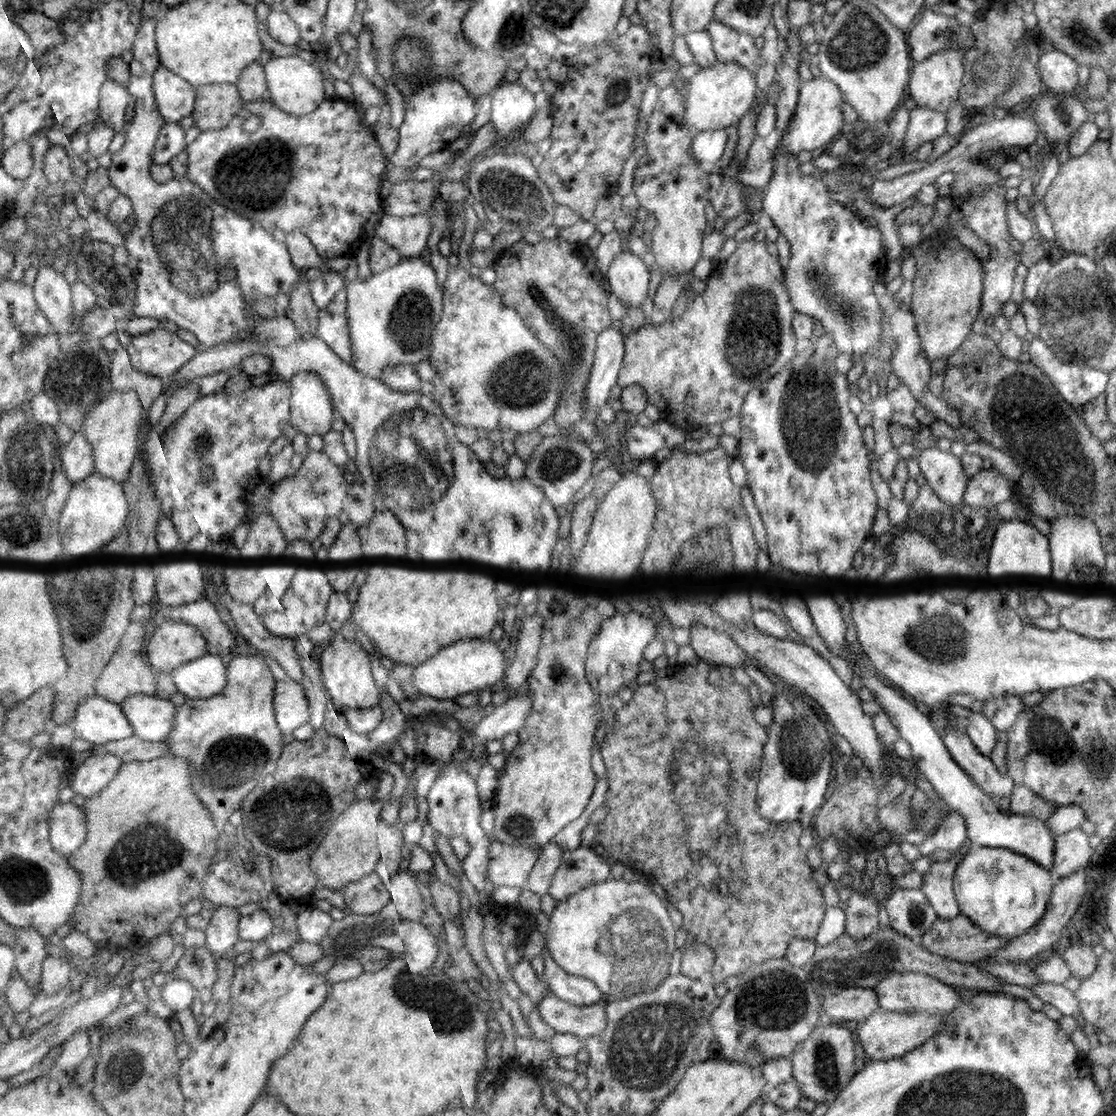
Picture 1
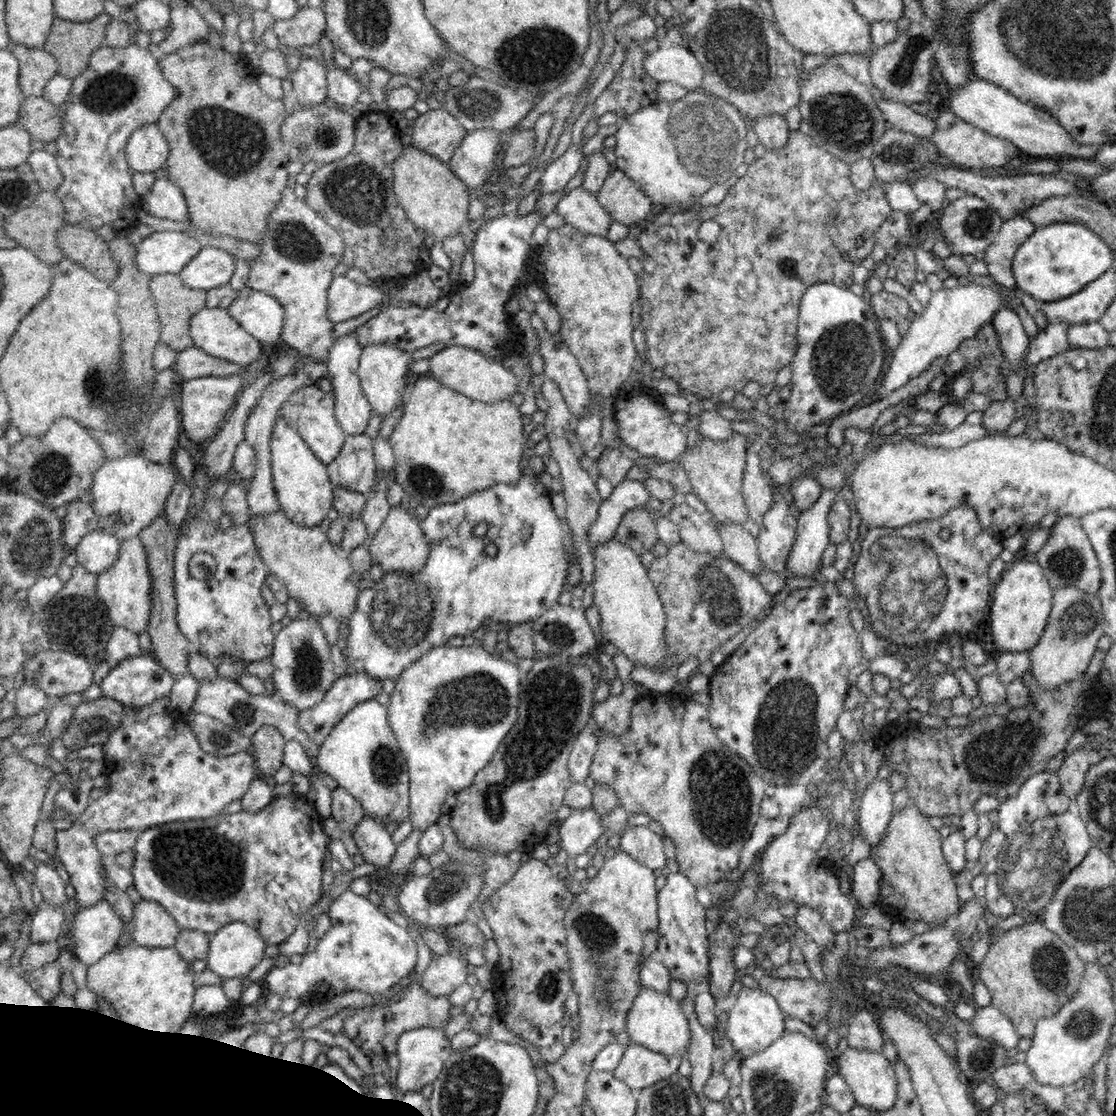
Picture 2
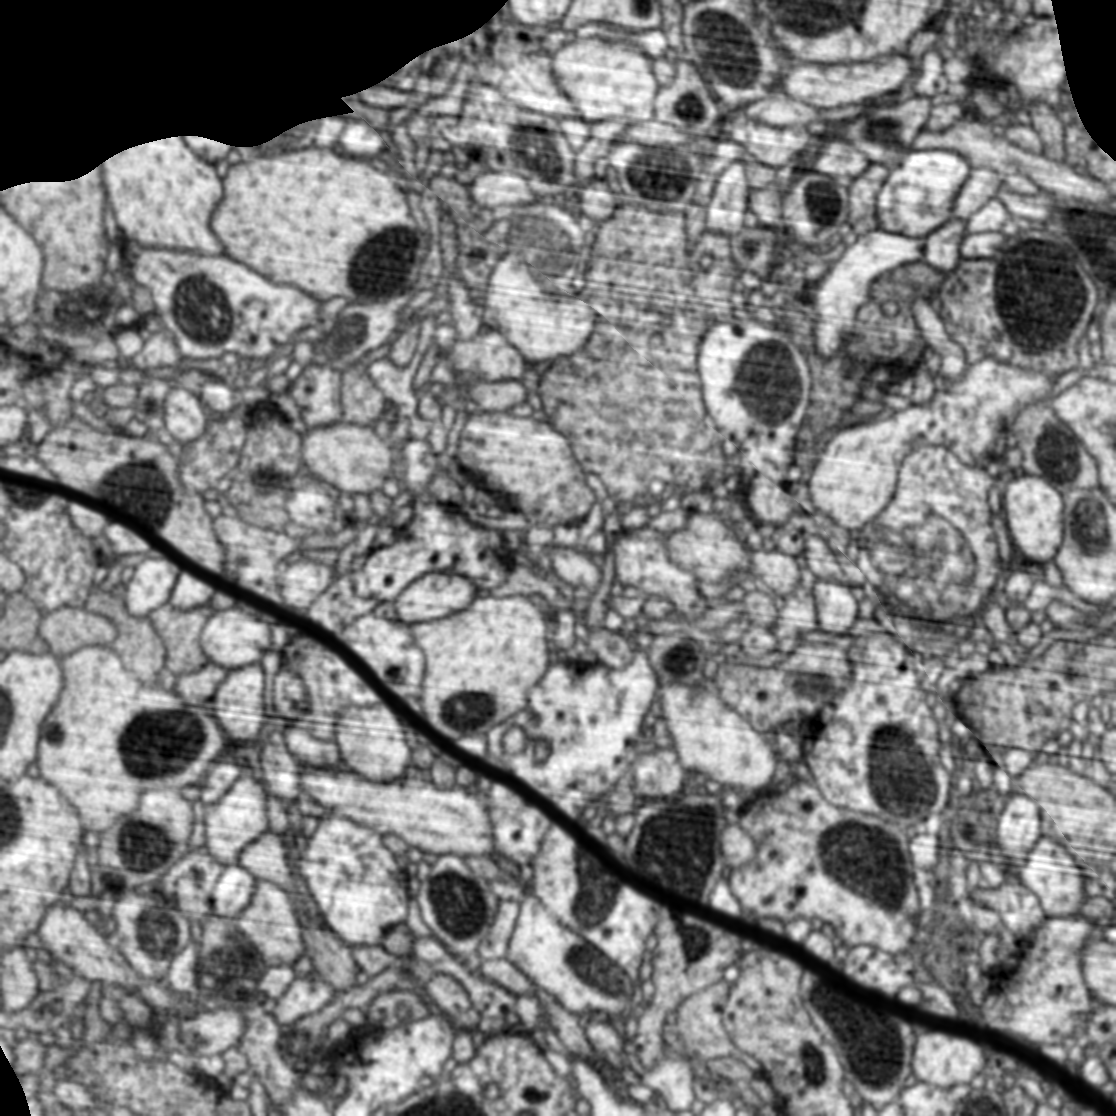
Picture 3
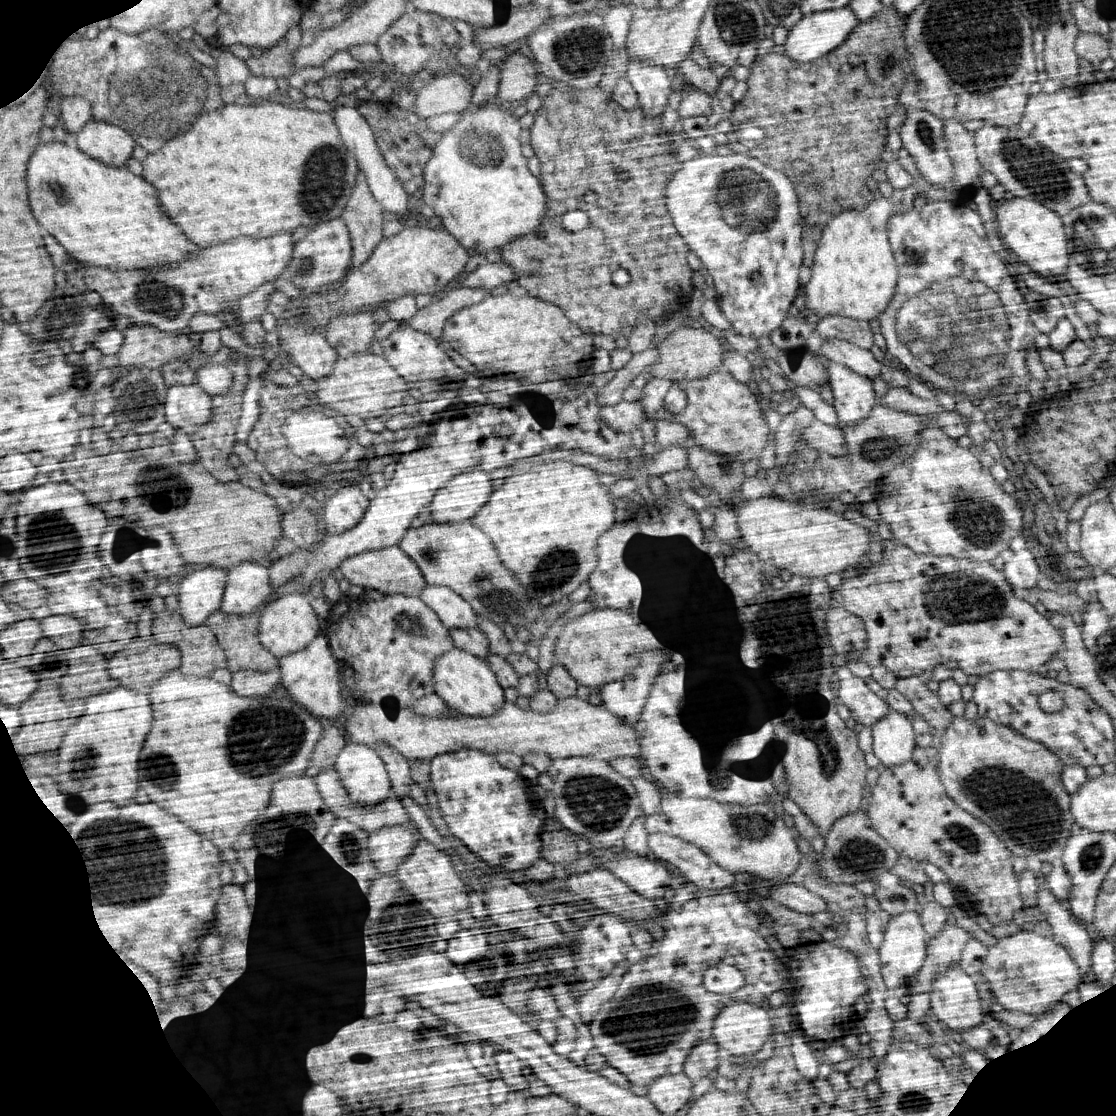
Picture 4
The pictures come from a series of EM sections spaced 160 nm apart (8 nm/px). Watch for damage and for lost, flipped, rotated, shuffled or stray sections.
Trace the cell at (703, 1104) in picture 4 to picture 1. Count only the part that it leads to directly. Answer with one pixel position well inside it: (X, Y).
(207, 40)

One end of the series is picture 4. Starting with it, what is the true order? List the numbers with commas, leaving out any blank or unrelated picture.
4, 3, 2, 1

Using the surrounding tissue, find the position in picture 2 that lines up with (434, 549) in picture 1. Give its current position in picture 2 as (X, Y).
(435, 533)

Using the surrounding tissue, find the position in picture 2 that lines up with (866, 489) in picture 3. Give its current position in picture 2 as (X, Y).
(889, 504)

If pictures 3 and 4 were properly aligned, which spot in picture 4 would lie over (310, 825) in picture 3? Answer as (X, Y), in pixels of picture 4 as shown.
(419, 774)

